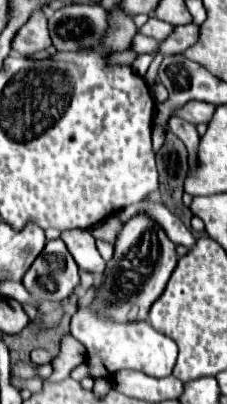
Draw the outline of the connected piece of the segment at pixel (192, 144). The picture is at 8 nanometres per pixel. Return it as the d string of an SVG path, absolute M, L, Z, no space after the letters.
M172 117L168 121L168 129L176 137L180 137L184 141L184 145L188 147L188 153L190 153L190 161L188 163L190 163L190 171L194 171L196 169L196 159L198 159L198 143L200 143L196 127L192 123L180 119L180 117Z

